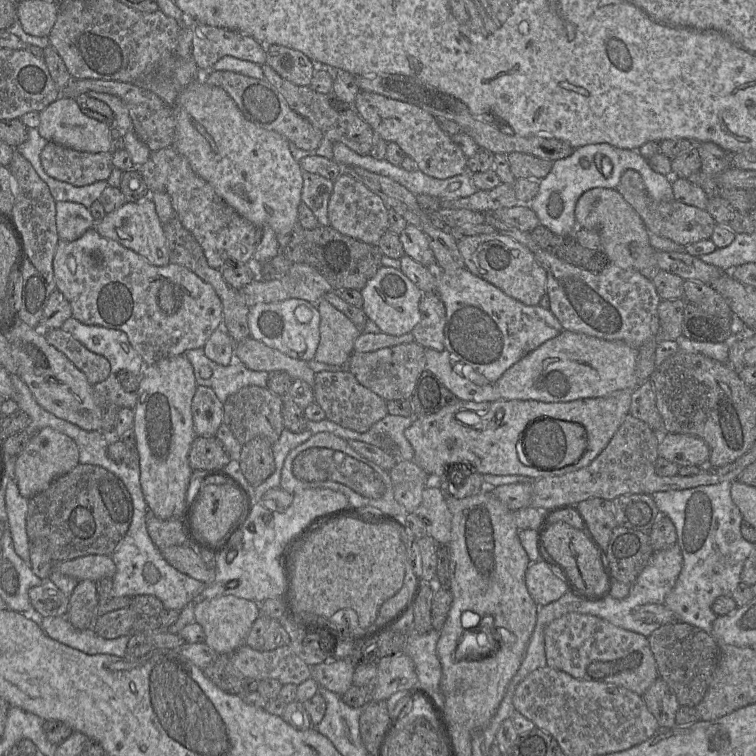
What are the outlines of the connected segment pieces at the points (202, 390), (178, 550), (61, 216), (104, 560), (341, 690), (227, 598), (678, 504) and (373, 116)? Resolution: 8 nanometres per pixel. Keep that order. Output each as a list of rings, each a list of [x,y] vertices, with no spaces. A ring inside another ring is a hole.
[[[197,386],[191,403],[194,431],[197,436],[215,437],[223,423],[223,403],[213,389]]]
[[[189,544],[169,546],[161,550],[163,557],[178,571],[211,584],[215,580],[215,569],[209,568],[202,560],[199,551]]]
[[[57,201],[55,208],[56,228],[61,240],[74,241],[95,226],[91,212],[80,203]]]
[[[87,555],[64,562],[54,562],[53,571],[75,578],[77,581],[96,582],[115,575],[116,566],[111,556]]]
[[[348,659],[331,660],[310,666],[310,678],[320,687],[342,696],[353,685],[354,669]]]
[[[223,595],[198,602],[194,606],[194,621],[201,625],[205,641],[218,655],[231,655],[244,641],[255,620],[261,615],[257,602],[233,595]]]
[[[724,481],[714,485],[703,485],[685,490],[656,492],[652,497],[662,514],[673,522],[676,533],[676,543],[683,556],[683,565],[677,582],[666,596],[664,606],[672,610],[678,621],[696,626],[712,635],[713,622],[718,617],[711,606],[713,601],[722,595],[731,595],[741,582],[741,571],[744,563],[754,549],[755,544],[746,541],[741,535],[740,526],[743,516],[731,498],[732,481]]]
[[[365,90],[358,93],[353,107],[372,127],[375,135],[379,135],[386,142],[398,144],[424,174],[437,179],[447,179],[467,170],[467,157],[441,129],[436,118],[422,108]]]

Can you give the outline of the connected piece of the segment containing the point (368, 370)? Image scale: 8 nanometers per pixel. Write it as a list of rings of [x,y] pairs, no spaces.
[[[412,342],[374,352],[353,352],[348,360],[348,372],[352,373],[362,386],[376,393],[385,401],[409,400],[418,377],[426,368],[425,351],[426,348]]]

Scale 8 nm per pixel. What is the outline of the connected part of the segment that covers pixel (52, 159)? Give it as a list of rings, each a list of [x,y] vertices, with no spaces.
[[[48,142],[41,151],[40,160],[45,172],[73,186],[85,186],[107,181],[113,169],[110,152],[77,151],[54,142]]]

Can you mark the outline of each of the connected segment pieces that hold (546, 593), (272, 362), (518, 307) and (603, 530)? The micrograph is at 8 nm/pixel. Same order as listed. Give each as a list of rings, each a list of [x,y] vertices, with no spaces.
[[[545,561],[531,563],[525,574],[529,594],[539,606],[545,606],[570,592],[568,583]]]
[[[247,337],[235,343],[235,359],[254,371],[283,371],[293,380],[299,379],[313,387],[315,372],[307,362],[291,358],[282,352],[270,348],[259,340]]]
[[[466,267],[455,272],[435,272],[438,275],[437,293],[446,308],[445,350],[454,357],[454,369],[455,363],[459,362],[486,377],[489,383],[495,384],[506,370],[563,331],[559,320],[550,309],[544,309],[539,305],[524,305],[488,281],[474,275]]]
[[[590,498],[575,507],[585,522],[591,540],[606,550],[612,532],[618,526],[612,500]]]

